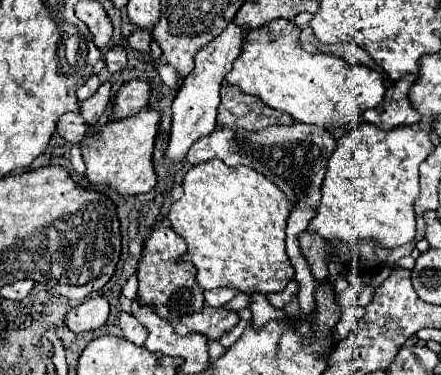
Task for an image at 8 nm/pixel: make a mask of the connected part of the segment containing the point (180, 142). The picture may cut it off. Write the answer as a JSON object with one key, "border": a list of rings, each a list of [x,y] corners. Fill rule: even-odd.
{"border":[[[235,21],[215,37],[205,49],[199,49],[195,55],[195,69],[185,77],[183,87],[179,89],[175,101],[173,101],[173,127],[169,135],[169,145],[165,151],[165,157],[171,161],[181,161],[191,143],[197,141],[203,135],[209,135],[215,129],[215,119],[217,119],[217,107],[219,107],[219,89],[225,79],[225,75],[231,71],[233,61],[239,57],[243,41],[245,41],[247,27],[239,27]]]}

